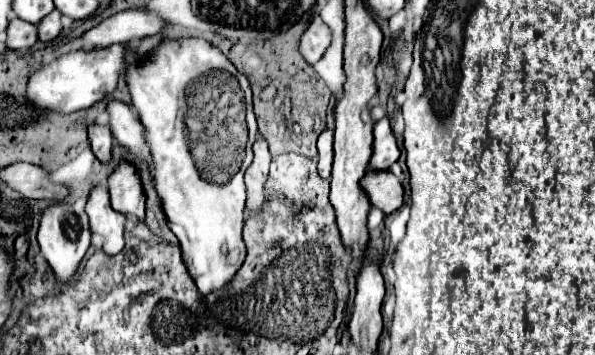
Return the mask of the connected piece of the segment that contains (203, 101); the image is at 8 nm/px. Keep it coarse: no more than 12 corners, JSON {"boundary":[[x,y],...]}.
{"boundary":[[205,39],[125,73],[147,163],[201,293],[245,259],[243,91]]}

